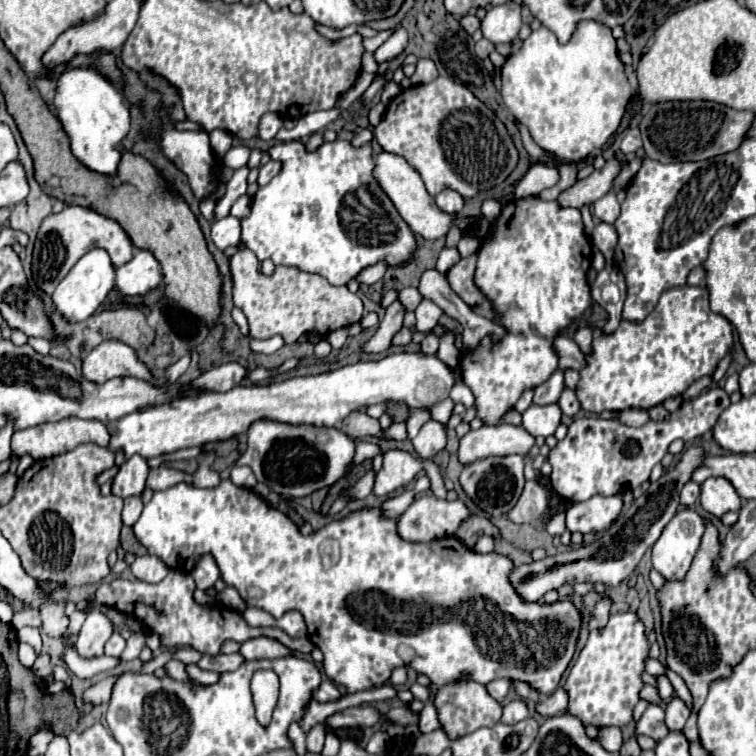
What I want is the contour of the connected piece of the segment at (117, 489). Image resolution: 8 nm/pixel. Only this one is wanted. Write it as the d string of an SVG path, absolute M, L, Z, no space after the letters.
M130 457L126 459L112 481L112 493L118 497L140 495L146 487L148 477L148 463L144 457Z

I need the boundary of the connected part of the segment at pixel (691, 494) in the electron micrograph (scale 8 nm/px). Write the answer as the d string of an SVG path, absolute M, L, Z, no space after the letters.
M694 481L686 483L684 489L680 491L680 503L682 503L684 507L690 507L698 497L700 497L700 485L694 483Z

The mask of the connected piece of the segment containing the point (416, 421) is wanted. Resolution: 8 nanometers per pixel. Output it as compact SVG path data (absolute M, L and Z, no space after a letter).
M420 409L420 411L410 411L410 417L408 417L408 421L406 421L406 425L408 425L408 437L410 439L414 439L416 435L418 435L418 431L420 431L420 427L428 421L428 413L426 413L426 409Z

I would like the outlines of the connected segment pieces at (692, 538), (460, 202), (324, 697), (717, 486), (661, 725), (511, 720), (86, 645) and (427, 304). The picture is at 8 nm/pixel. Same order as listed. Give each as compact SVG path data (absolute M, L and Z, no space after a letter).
M680 509L652 547L654 569L666 581L682 581L698 553L702 535L704 519L690 509Z
M444 189L442 193L436 195L436 205L446 211L446 213L458 213L462 211L464 207L464 199L458 191L452 191L452 189Z
M322 681L322 683L318 685L318 697L320 697L320 699L316 699L316 701L320 701L320 703L334 701L334 699L340 697L340 691L336 689L336 685L334 685L332 681Z
M708 477L702 483L702 507L712 515L722 517L728 511L740 509L740 497L724 477Z
M650 705L642 719L636 723L636 733L640 735L648 735L652 737L654 741L662 741L666 735L668 735L668 729L666 729L666 723L664 723L664 709L658 707L658 705Z
M510 701L504 705L504 711L502 711L504 725L514 725L526 717L528 717L528 707L524 701Z
M100 607L92 609L92 613L86 617L78 635L78 643L76 643L78 655L84 659L102 657L104 643L110 639L112 633L114 633L114 625L110 617Z
M422 299L422 303L416 307L416 325L414 325L414 329L422 331L422 333L430 333L438 325L440 315L442 315L442 309L434 301Z

